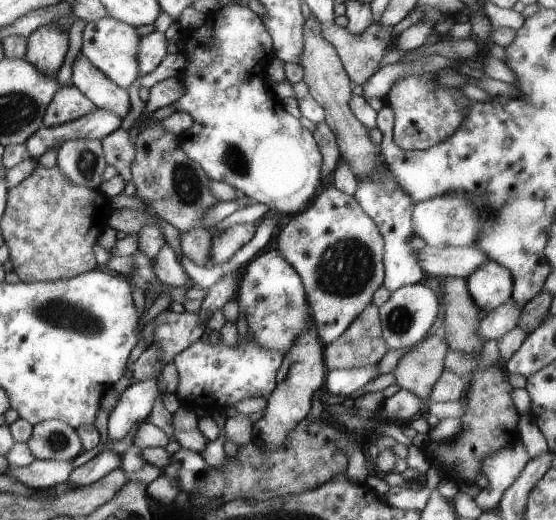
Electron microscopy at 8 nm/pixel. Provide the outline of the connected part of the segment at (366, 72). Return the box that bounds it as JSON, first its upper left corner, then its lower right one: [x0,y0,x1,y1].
[321,22,395,85]

